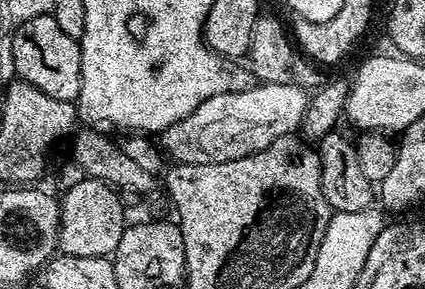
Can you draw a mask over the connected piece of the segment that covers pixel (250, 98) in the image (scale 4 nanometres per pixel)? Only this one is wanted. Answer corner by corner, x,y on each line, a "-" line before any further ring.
267,82
254,84
248,90
232,90
219,96
211,96
211,100
203,100
191,116
183,116
175,124
171,124
159,135
160,145
164,153
177,164
202,166
203,164
223,164
227,160
239,160
243,156
251,156
280,138
288,138
300,127
303,112
307,112
311,94
303,86
293,86
290,82

